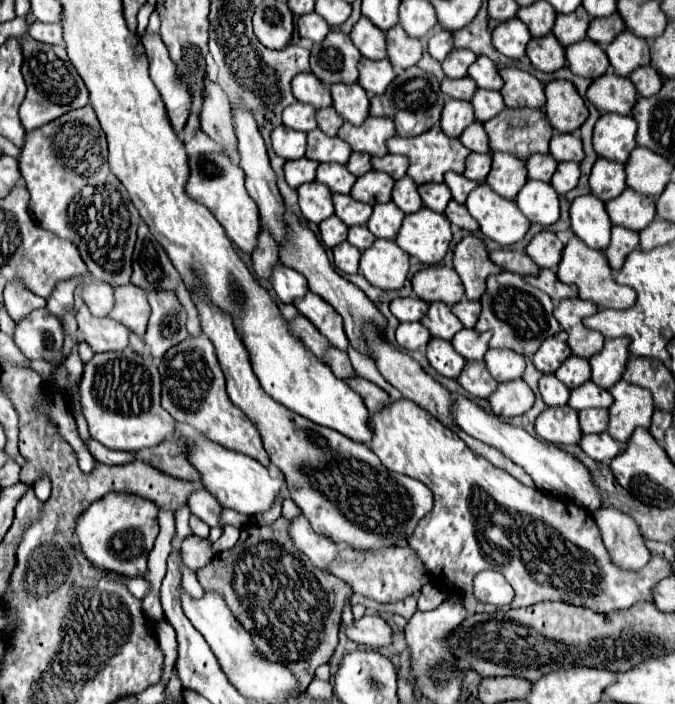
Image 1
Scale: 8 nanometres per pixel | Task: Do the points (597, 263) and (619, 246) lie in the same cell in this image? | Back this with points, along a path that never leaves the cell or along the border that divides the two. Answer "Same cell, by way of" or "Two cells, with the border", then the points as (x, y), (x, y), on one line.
Two cells, with the border (604, 252), (606, 254), (606, 257), (608, 258), (608, 263), (610, 264), (610, 267), (613, 269), (613, 272), (615, 273)

